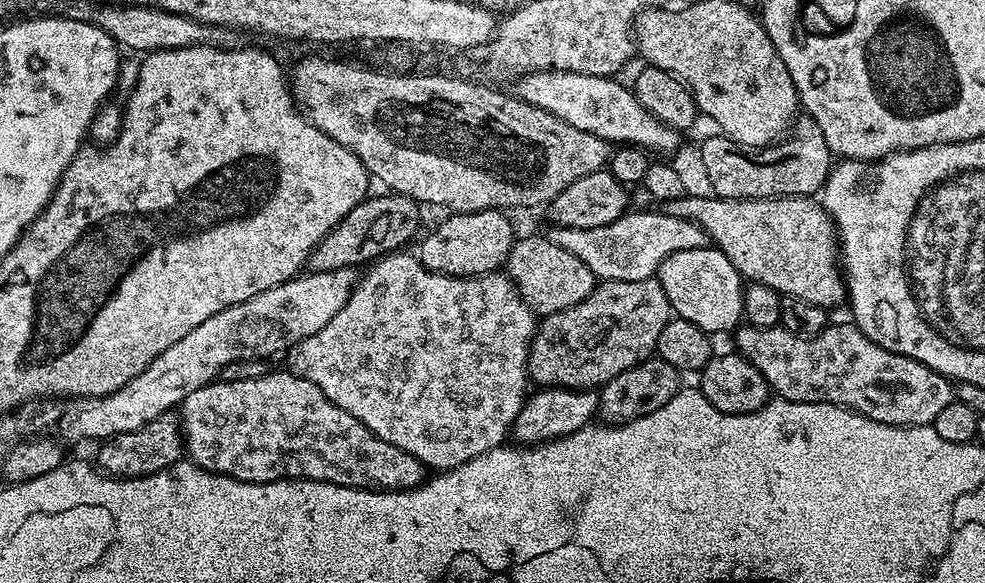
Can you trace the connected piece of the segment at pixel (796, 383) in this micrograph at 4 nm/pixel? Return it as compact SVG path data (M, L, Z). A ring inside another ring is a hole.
M747 322L735 329L735 351L759 370L766 378L769 389L781 400L806 402L807 404L837 404L840 408L848 408L852 412L862 414L874 422L882 422L899 428L929 426L938 418L938 413L945 406L950 406L954 398L954 384L948 377L930 370L922 362L914 358L906 358L886 350L878 342L872 342L862 334L855 323L829 323L817 336L799 336L782 327L759 328Z

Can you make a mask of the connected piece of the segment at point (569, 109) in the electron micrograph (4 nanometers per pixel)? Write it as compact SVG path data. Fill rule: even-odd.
M530 72L519 77L520 99L530 102L535 108L546 110L562 122L570 126L578 126L578 130L586 130L586 134L594 134L608 141L609 145L637 144L640 148L649 148L652 152L672 152L680 144L681 133L664 124L655 114L650 113L640 104L633 89L626 83L619 84L619 79L610 76L587 76L577 72Z

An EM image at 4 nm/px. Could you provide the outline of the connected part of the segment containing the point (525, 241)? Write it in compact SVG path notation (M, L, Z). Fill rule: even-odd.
M521 235L508 255L506 275L516 285L521 298L540 318L582 302L596 289L598 283L598 278L590 270L590 266L582 262L582 258L574 258L570 250L562 250L562 246L558 246L547 235Z

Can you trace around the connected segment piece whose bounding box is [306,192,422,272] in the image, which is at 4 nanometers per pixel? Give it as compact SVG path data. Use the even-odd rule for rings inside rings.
M397 192L383 195L369 195L361 204L354 206L354 210L350 210L350 214L346 214L346 218L342 218L342 222L338 222L338 226L334 226L334 230L330 230L326 238L322 238L320 245L310 254L306 265L307 271L357 269L359 266L379 260L381 256L408 246L412 235L414 240L417 233L421 231L421 205L409 196Z

